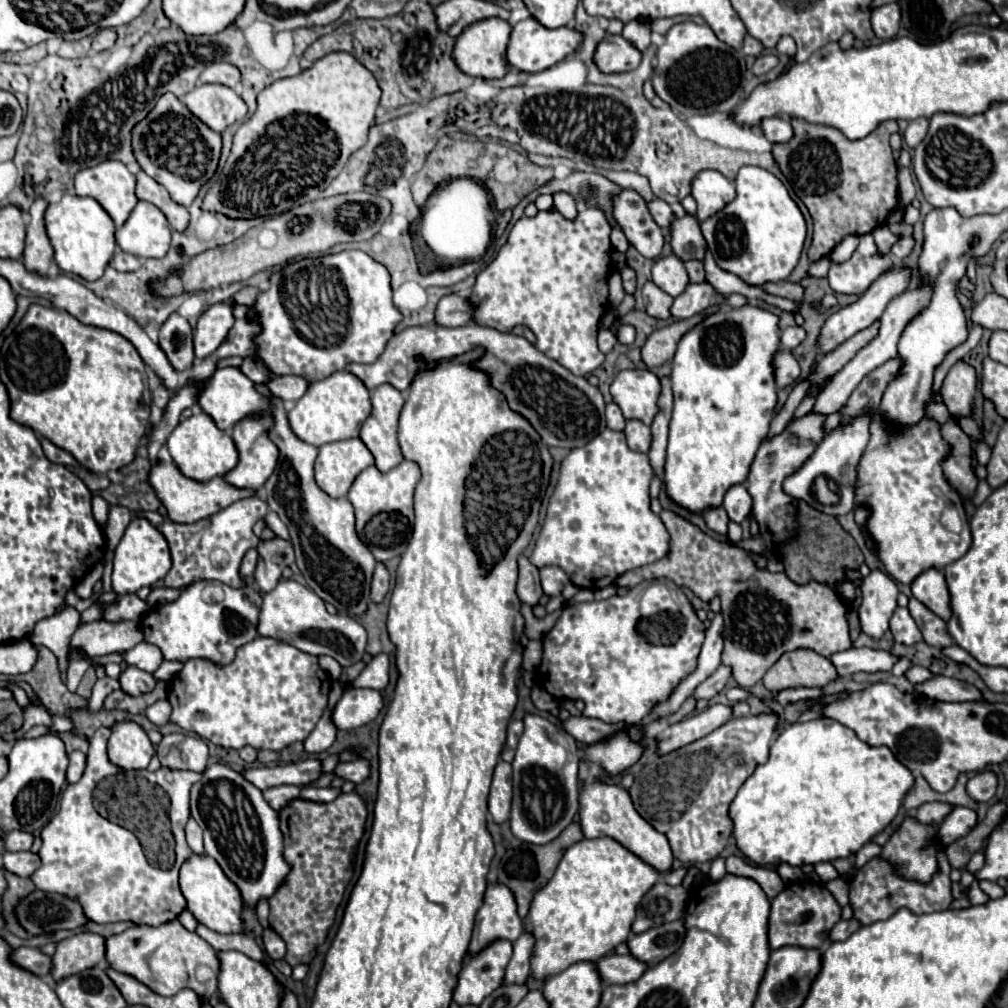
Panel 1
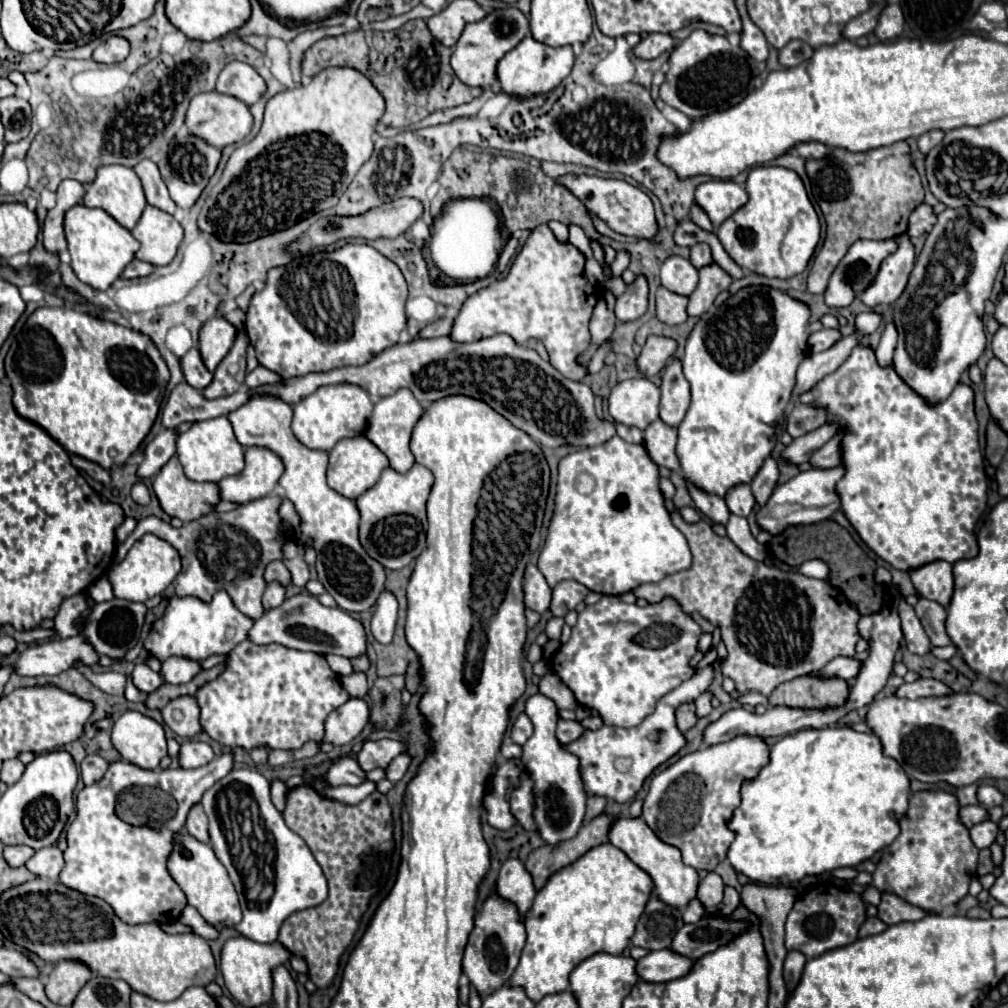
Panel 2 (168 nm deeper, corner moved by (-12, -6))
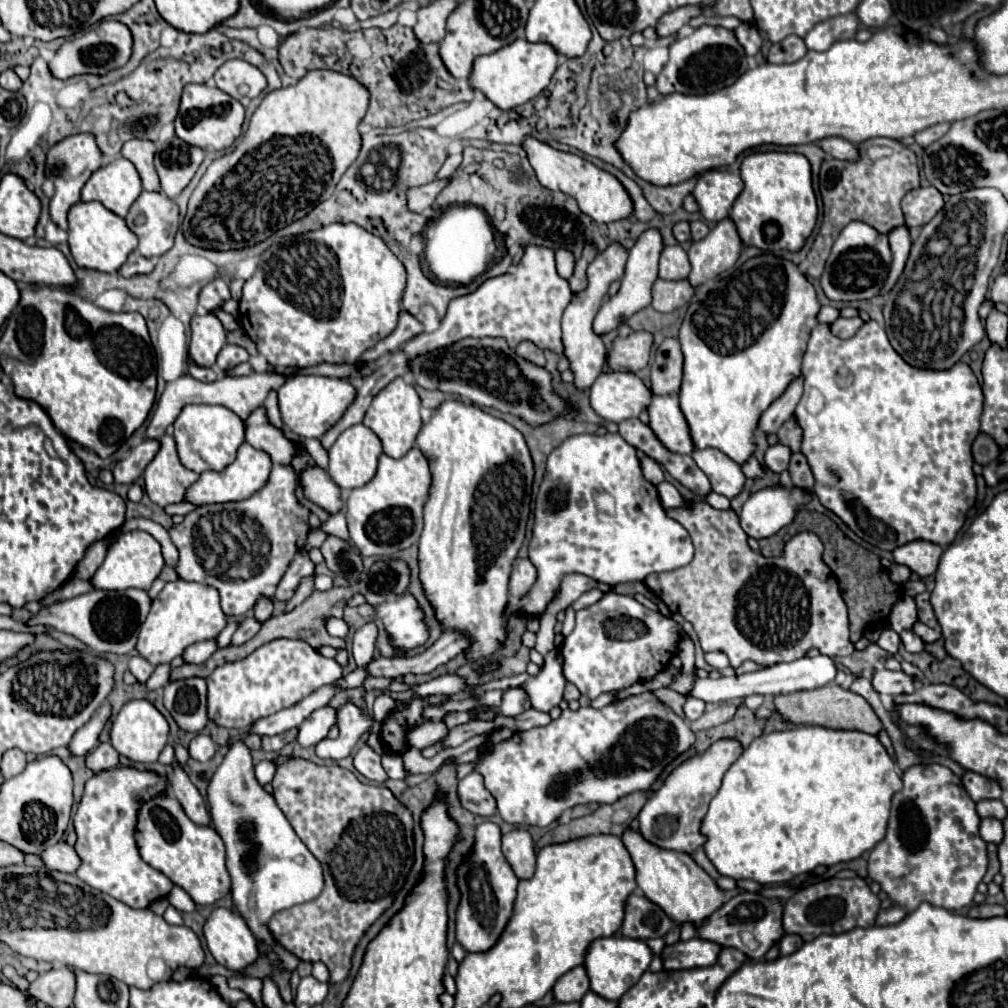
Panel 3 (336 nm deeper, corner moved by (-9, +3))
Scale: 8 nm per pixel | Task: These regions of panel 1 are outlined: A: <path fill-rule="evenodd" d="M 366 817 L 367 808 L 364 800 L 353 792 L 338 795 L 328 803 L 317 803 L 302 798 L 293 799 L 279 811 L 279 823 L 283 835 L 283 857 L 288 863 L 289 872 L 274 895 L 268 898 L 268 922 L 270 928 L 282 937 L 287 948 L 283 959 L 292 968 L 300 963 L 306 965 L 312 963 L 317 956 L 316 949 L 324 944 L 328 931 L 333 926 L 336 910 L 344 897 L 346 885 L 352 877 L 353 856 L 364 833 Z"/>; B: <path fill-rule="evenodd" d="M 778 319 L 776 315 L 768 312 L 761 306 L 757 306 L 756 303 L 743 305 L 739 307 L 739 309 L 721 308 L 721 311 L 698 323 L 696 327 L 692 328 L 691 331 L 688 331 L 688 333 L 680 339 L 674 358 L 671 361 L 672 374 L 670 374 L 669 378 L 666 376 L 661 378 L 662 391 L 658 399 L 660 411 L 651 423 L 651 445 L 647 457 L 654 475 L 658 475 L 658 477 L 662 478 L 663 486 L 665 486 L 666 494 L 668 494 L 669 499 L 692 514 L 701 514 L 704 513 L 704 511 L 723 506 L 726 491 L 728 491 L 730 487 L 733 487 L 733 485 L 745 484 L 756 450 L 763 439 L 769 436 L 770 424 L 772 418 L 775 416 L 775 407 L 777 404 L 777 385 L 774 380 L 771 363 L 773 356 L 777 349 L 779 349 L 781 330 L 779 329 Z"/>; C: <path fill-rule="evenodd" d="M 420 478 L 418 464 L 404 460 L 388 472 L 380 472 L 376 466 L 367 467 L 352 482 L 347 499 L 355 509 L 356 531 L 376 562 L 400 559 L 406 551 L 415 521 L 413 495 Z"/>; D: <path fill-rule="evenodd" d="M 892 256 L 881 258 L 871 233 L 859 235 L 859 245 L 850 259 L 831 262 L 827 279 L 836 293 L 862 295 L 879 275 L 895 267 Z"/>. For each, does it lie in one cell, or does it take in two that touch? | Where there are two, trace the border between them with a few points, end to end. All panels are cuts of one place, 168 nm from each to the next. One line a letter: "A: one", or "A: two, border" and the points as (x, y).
A: one
B: two, border (669, 378), (672, 392), (672, 412), (668, 425), (662, 478)
C: one
D: one

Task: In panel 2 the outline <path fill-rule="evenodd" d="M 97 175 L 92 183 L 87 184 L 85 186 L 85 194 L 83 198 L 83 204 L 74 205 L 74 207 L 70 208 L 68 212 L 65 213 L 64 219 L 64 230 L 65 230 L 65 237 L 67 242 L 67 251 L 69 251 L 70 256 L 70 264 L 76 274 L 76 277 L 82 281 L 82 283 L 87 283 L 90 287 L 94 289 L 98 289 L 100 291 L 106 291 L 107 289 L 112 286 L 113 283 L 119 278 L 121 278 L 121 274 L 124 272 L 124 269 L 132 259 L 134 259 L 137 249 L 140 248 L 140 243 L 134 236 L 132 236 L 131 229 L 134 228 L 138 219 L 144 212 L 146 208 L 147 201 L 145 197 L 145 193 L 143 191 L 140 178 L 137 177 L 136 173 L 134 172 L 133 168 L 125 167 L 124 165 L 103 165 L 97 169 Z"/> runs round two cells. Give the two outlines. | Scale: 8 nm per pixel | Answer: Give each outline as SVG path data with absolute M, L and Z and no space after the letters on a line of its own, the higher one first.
M103 165L97 170L92 183L85 186L83 204L90 208L104 209L122 227L131 230L147 205L140 178L137 177L133 168L124 165Z
M84 204L74 205L65 213L64 230L74 274L82 283L100 291L106 291L121 278L126 265L135 258L140 248L131 230L122 227L104 209L90 208Z

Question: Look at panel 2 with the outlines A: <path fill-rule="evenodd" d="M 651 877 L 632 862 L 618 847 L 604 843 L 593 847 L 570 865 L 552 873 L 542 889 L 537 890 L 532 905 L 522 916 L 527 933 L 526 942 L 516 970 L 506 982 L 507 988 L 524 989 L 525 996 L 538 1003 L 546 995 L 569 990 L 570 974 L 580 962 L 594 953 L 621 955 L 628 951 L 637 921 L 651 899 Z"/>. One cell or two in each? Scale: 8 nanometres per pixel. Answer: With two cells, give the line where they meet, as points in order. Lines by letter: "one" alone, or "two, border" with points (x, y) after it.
A: one

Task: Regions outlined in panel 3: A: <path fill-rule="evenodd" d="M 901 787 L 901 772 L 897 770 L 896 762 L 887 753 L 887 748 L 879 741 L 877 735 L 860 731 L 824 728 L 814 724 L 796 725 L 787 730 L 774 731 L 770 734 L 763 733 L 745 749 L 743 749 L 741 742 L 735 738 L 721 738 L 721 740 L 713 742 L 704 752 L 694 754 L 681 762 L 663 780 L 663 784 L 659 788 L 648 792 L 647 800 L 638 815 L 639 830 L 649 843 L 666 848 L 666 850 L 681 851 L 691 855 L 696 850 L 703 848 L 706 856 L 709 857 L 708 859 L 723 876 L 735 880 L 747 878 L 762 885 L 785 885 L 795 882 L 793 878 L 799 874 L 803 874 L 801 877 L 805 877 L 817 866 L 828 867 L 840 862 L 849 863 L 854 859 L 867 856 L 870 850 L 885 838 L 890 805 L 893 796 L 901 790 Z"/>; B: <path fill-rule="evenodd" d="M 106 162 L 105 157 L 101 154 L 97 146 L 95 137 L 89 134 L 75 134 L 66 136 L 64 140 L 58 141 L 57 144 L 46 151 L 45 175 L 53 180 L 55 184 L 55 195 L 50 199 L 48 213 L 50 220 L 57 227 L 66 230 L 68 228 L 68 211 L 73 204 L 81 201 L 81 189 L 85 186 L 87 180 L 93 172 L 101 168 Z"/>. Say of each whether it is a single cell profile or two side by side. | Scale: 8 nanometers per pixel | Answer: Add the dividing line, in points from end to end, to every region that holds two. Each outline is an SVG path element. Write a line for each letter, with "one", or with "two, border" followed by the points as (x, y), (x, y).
A: two, border (743, 749), (724, 772), (720, 786), (701, 819), (700, 831), (705, 836), (703, 847)
B: one

